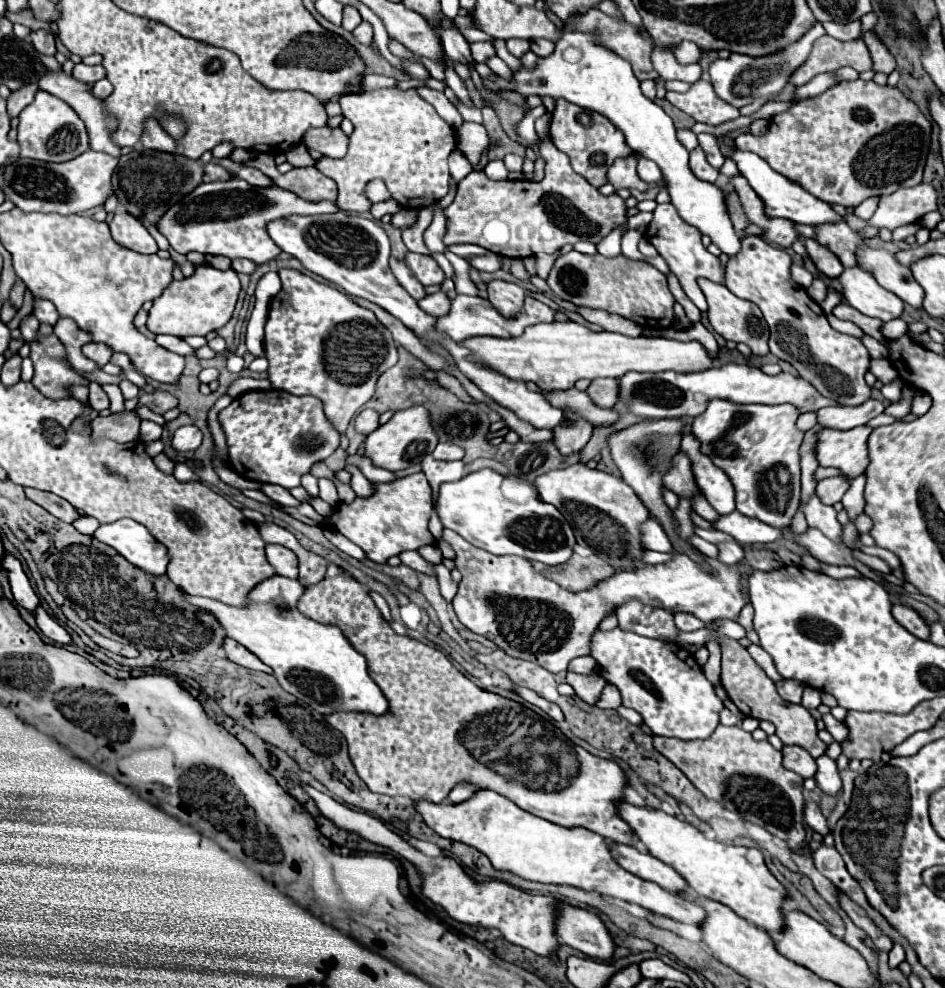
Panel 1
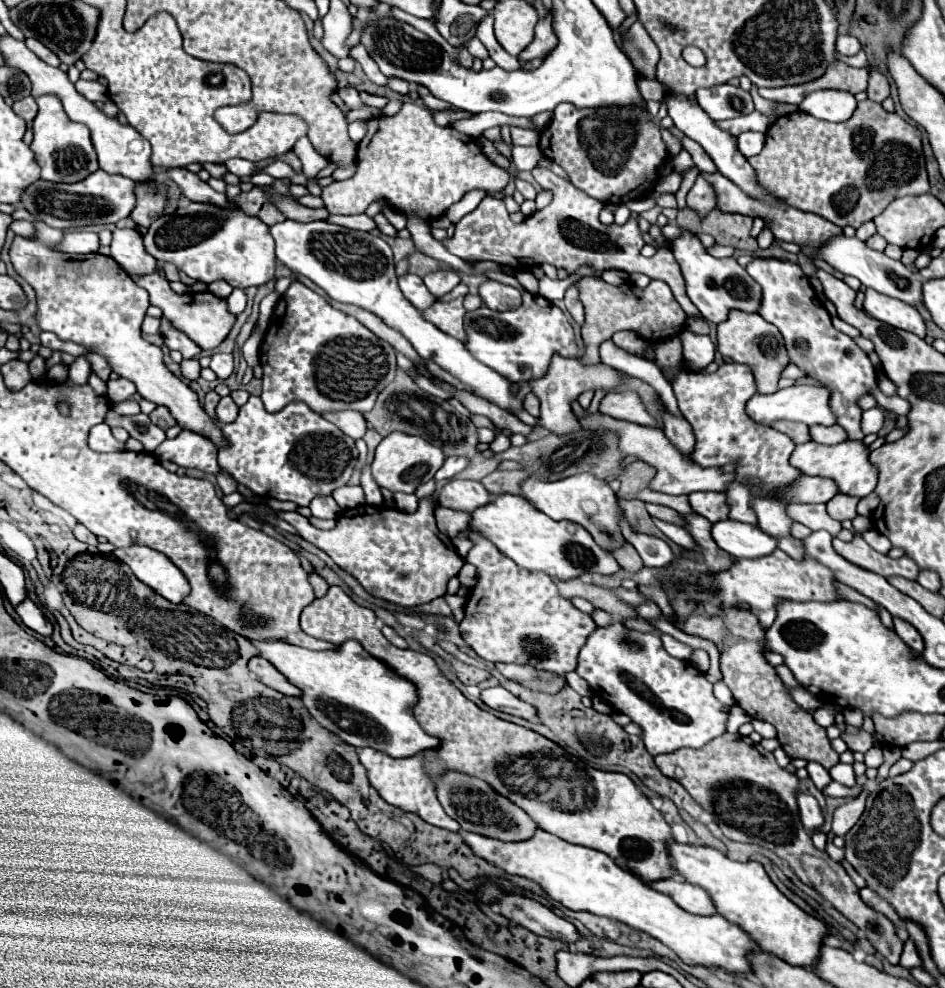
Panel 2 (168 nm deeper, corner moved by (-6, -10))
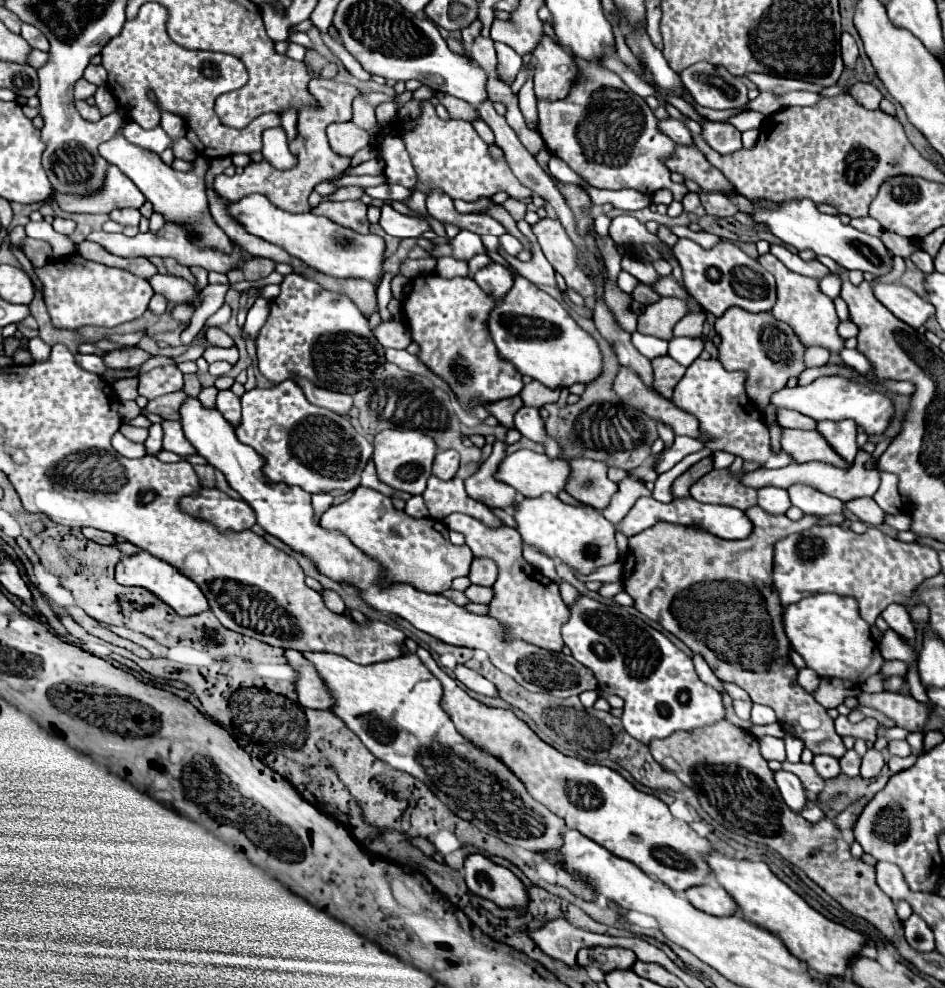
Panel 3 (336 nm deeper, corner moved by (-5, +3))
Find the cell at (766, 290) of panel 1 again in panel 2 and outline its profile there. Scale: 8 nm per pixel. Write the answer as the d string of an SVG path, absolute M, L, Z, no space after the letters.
M755 256L745 270L763 290L759 314L779 328L787 346L789 362L799 366L809 378L817 380L831 392L829 406L837 416L837 424L847 430L851 440L861 440L865 434L859 426L863 414L859 400L877 388L877 376L869 356L855 346L853 338L833 328L831 316L815 296L809 278L805 278L795 262Z

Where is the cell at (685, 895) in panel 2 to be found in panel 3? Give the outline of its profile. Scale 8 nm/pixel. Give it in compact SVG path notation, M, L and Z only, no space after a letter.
M702 885L688 889L684 897L700 911L716 917L732 917L738 915L738 905L734 899L718 885Z

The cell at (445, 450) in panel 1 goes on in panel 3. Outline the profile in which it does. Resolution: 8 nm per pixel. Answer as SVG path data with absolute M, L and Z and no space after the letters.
M454 449L440 451L440 453L434 457L432 473L434 473L438 479L442 479L442 481L450 481L450 479L456 475L458 465L460 465L458 451L454 451Z

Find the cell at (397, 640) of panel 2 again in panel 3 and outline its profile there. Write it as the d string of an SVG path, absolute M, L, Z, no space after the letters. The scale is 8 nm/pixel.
M407 637L405 645L409 648L408 655L402 655L402 657L392 659L392 661L382 661L382 663L366 665L366 667L364 667L364 665L350 663L346 657L340 657L340 655L334 655L334 653L304 653L304 655L306 655L306 659L310 659L310 661L316 665L316 669L318 669L318 673L322 675L326 687L332 691L332 695L334 695L334 699L336 699L336 705L334 705L332 711L360 737L360 741L370 749L370 753L374 753L374 757L378 757L380 761L388 763L390 767L400 769L400 771L406 771L406 773L410 773L412 777L416 777L416 779L420 779L422 783L426 783L426 785L430 787L430 791L432 791L444 805L448 805L458 817L470 821L470 823L472 823L474 827L478 827L480 831L490 833L490 835L496 835L496 837L500 837L504 843L508 843L508 845L518 845L518 847L522 847L522 849L526 849L526 851L532 851L532 853L548 853L548 851L552 851L552 853L556 853L554 863L560 865L560 867L566 867L566 865L562 865L562 853L560 853L560 847L562 847L562 833L564 833L564 829L566 829L566 823L562 823L562 817L554 815L554 813L552 813L550 809L546 809L542 803L534 801L534 799L530 797L530 793L526 791L526 787L522 785L522 781L520 781L514 773L510 773L510 771L506 769L506 765L502 765L502 761L498 761L498 757L494 757L492 753L486 753L486 751L478 749L472 741L468 741L466 737L462 737L462 733L456 731L452 719L446 715L446 711L444 711L442 705L440 705L442 695L444 695L442 683L440 683L438 679L434 679L432 673L426 669L426 665L418 659L418 655L416 654L417 643Z

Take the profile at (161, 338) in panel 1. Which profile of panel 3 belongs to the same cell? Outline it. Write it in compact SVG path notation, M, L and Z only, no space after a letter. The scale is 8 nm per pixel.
M208 285L200 292L196 301L191 303L194 306L194 314L186 330L180 335L183 345L190 345L196 335L201 331L207 318L212 316L224 303L225 294L229 285Z

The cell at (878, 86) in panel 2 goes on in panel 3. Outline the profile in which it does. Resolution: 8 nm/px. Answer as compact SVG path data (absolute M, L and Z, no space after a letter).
M856 83L848 89L848 93L854 97L854 101L858 101L866 109L878 109L882 101L882 93L870 83Z

